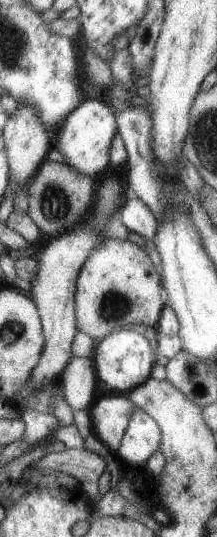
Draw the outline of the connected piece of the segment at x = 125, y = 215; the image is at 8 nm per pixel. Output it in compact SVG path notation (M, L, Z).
M129 196L126 203L119 209L117 216L128 231L141 235L145 240L154 239L158 230L158 221L154 213L135 196Z

